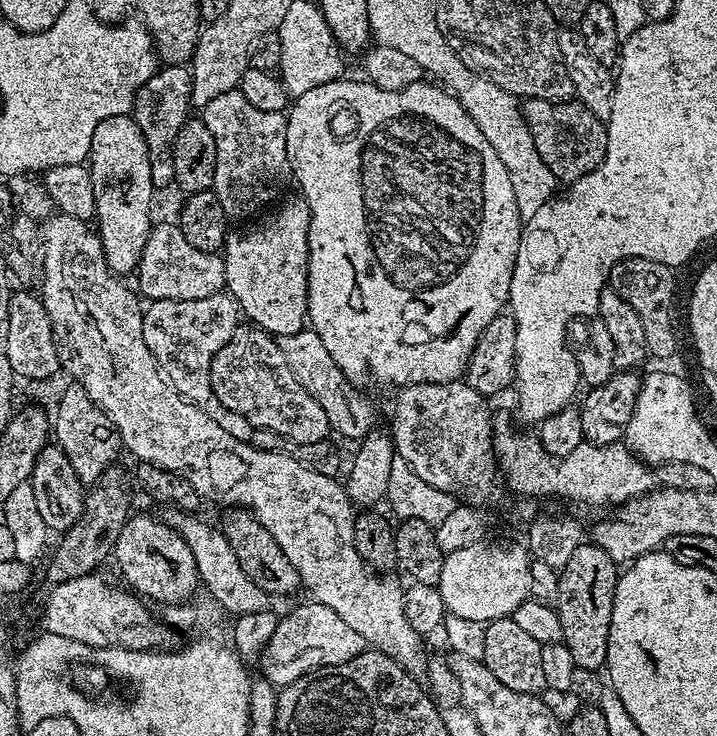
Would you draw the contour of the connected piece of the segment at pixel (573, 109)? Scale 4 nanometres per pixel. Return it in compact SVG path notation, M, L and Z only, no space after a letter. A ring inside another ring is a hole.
M524 100L522 111L534 138L534 150L538 150L538 158L550 166L557 181L565 185L572 184L593 172L602 162L606 154L608 125L584 104L559 100Z

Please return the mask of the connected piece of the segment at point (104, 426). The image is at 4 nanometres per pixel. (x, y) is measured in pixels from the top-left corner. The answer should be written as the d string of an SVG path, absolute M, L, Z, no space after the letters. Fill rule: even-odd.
M72 382L69 385L56 404L54 440L64 451L66 458L70 458L70 466L74 466L74 474L78 474L80 483L92 486L100 479L103 469L117 463L116 455L122 452L120 435L108 415L96 405L90 394L86 394L81 384Z

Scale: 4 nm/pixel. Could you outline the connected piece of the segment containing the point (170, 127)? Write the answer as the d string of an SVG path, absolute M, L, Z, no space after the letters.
M169 64L157 67L153 76L138 90L136 100L132 104L131 117L142 130L142 138L146 138L146 150L150 154L150 178L153 189L172 188L174 178L174 138L178 138L178 130L190 118L188 111L193 111L192 74L185 65Z

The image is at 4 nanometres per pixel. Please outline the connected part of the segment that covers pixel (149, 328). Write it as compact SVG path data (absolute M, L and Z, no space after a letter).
M219 292L210 298L154 300L143 309L143 313L142 338L146 338L146 347L150 349L150 354L154 354L154 362L163 372L164 379L179 396L210 414L210 418L214 418L226 434L251 441L254 429L250 422L246 422L242 414L234 414L234 410L226 410L226 406L218 402L210 382L214 354L229 344L238 327L238 305L231 295Z

